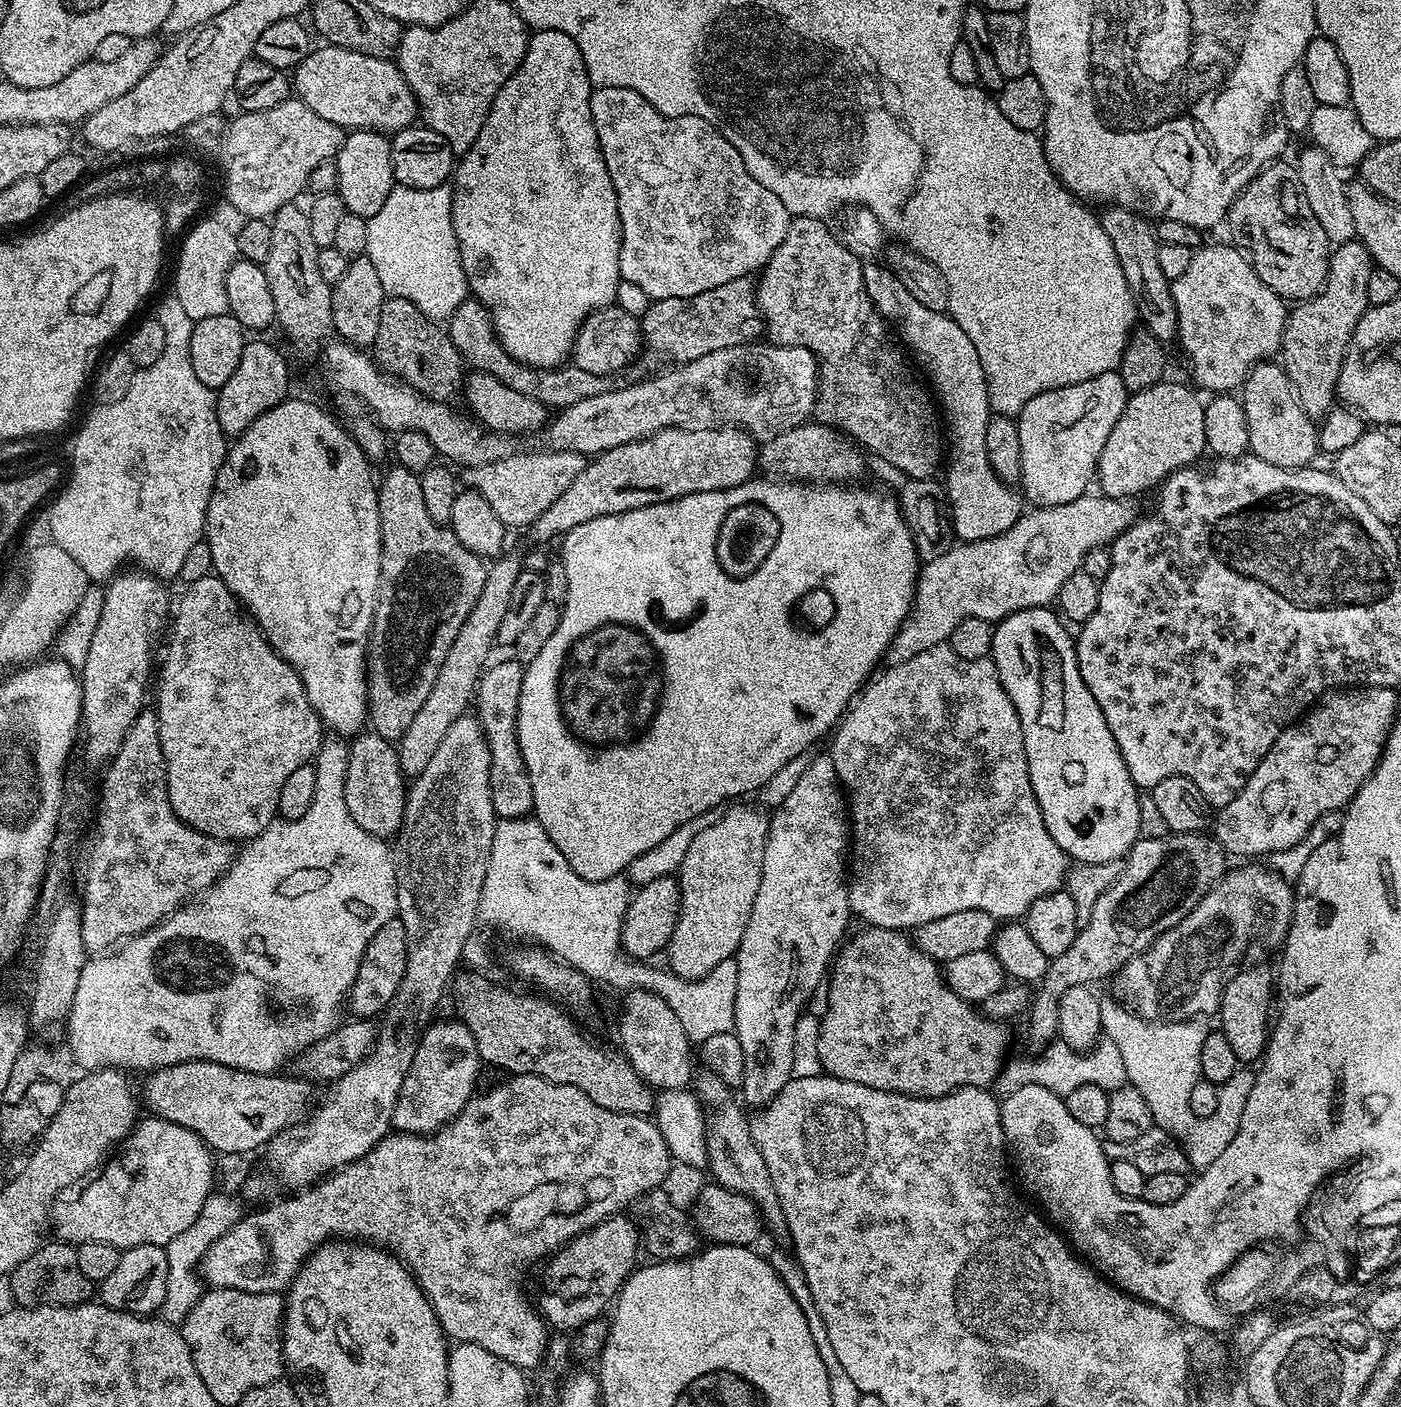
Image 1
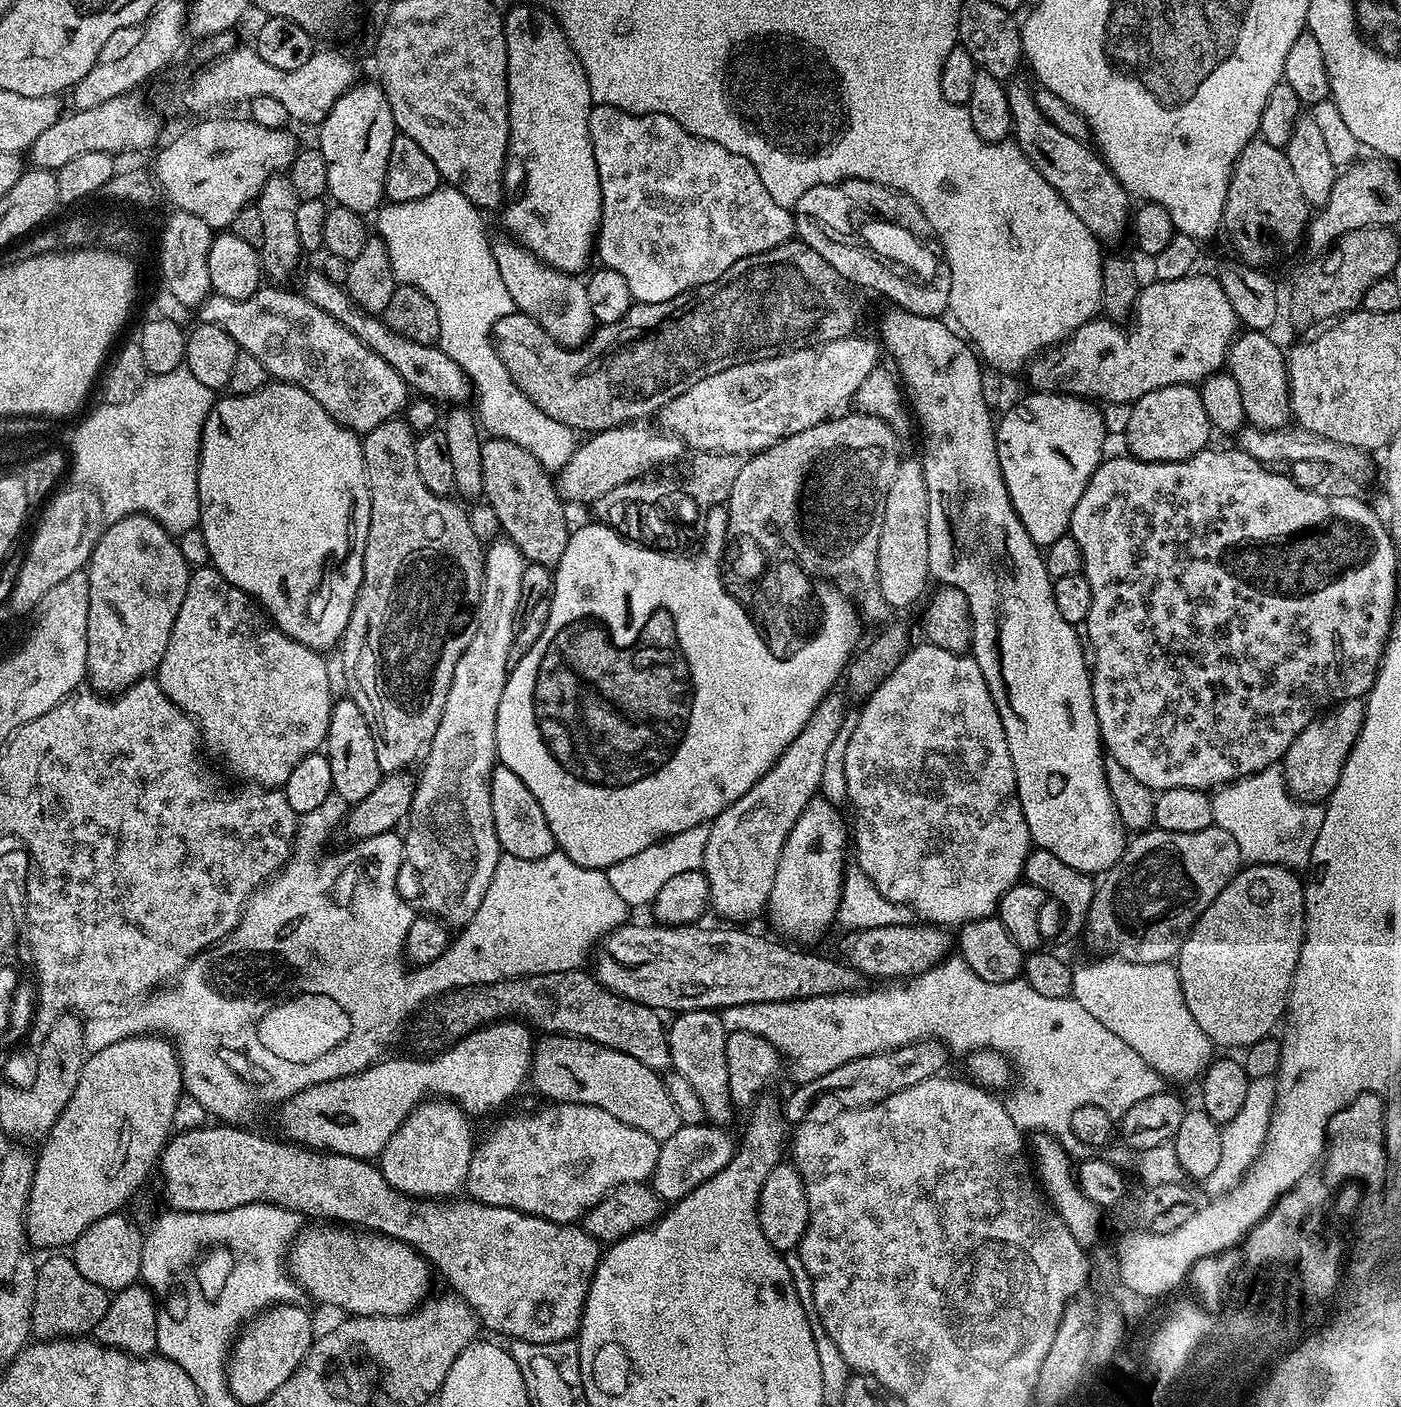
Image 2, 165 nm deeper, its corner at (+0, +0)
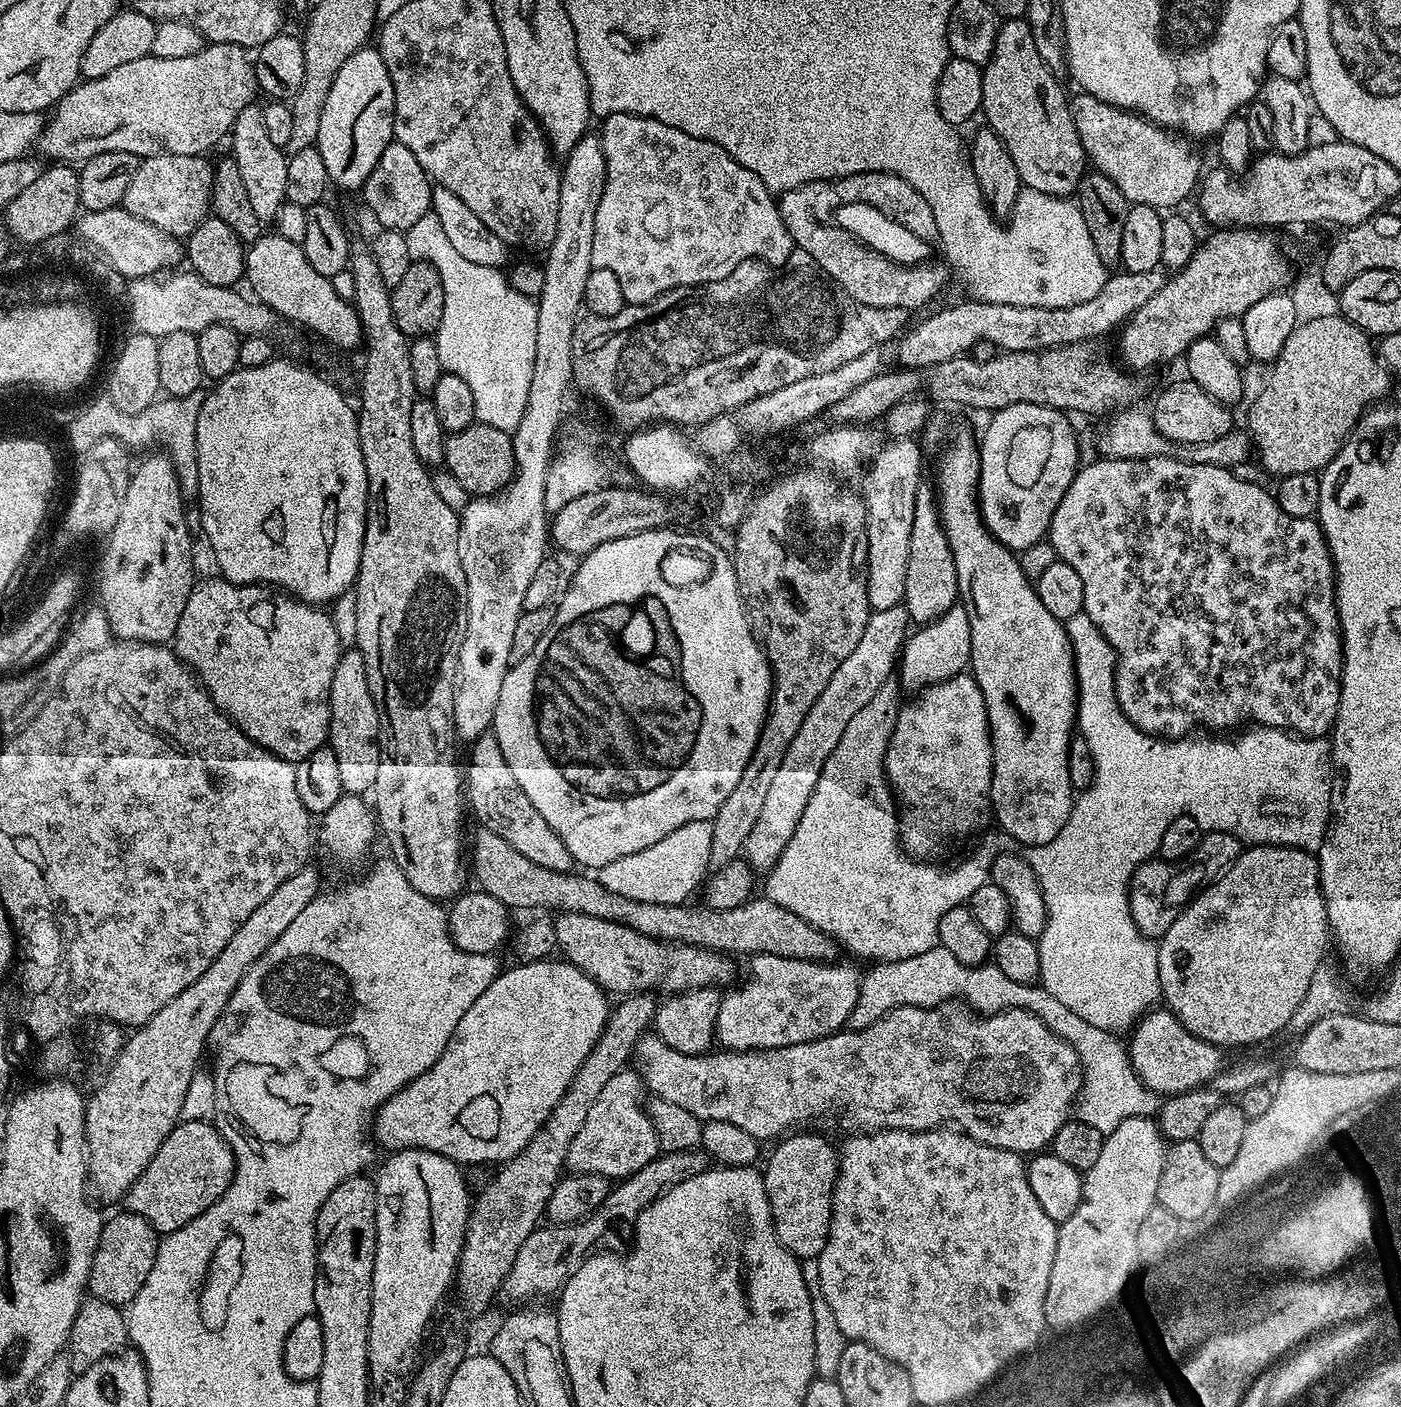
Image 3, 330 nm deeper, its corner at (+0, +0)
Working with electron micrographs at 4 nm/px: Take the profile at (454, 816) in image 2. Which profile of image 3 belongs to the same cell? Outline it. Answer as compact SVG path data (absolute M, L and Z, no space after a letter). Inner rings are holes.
M585 134L581 140L563 157L564 164L560 168L560 193L558 194L558 230L554 234L554 242L546 249L548 261L542 264L544 281L538 293L538 342L534 342L534 378L530 378L530 398L526 398L526 410L522 414L522 422L518 422L515 432L511 433L512 445L514 446L514 458L516 459L516 475L512 481L500 492L495 492L492 496L478 496L469 499L460 517L460 557L462 558L462 570L466 574L466 590L468 591L468 613L466 614L466 634L462 638L462 646L458 650L458 666L456 667L456 681L454 682L454 726L456 727L457 737L461 741L471 742L477 740L483 732L489 731L492 726L492 719L498 706L498 694L502 694L502 682L506 678L508 669L512 664L510 658L510 645L514 643L514 630L518 626L518 618L524 612L524 599L528 583L532 580L534 570L538 570L538 565L549 555L550 549L550 515L544 508L546 495L546 484L548 469L554 461L554 445L558 440L558 433L561 429L562 421L565 419L564 403L568 400L568 384L573 383L572 379L572 339L576 329L576 321L582 312L584 302L584 291L586 290L586 278L590 278L593 266L590 262L590 250L594 250L594 214L598 214L598 202L602 198L602 190L606 186L606 154L602 154L602 142L599 135Z

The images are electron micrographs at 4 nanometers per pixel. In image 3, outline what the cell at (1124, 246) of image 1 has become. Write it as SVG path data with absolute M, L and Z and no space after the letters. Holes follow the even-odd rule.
M1008 18L1001 23L992 56L983 65L982 71L982 116L988 119L985 120L987 127L998 134L998 138L1002 138L1003 145L1018 169L1021 183L1040 193L1071 197L1079 189L1081 178L1086 174L1087 156L1074 126L1069 97L1064 97L1064 88L1056 81L1059 80L1057 73L1050 71L1046 62L1042 62L1027 19Z

